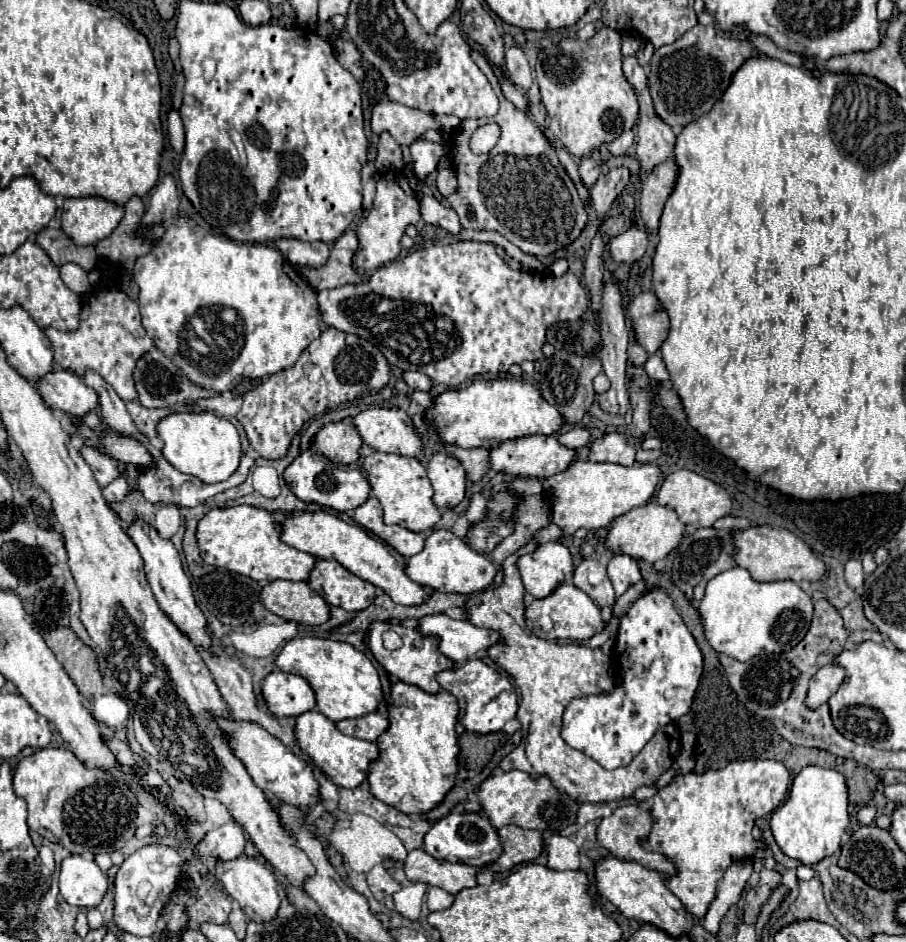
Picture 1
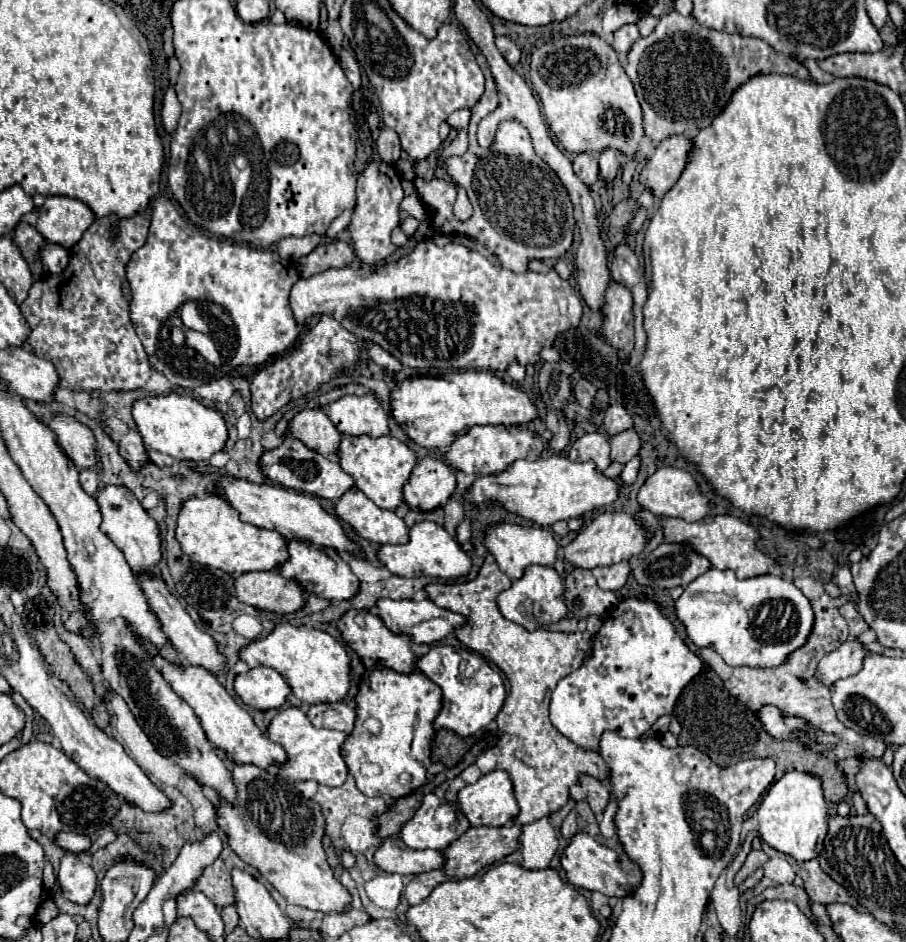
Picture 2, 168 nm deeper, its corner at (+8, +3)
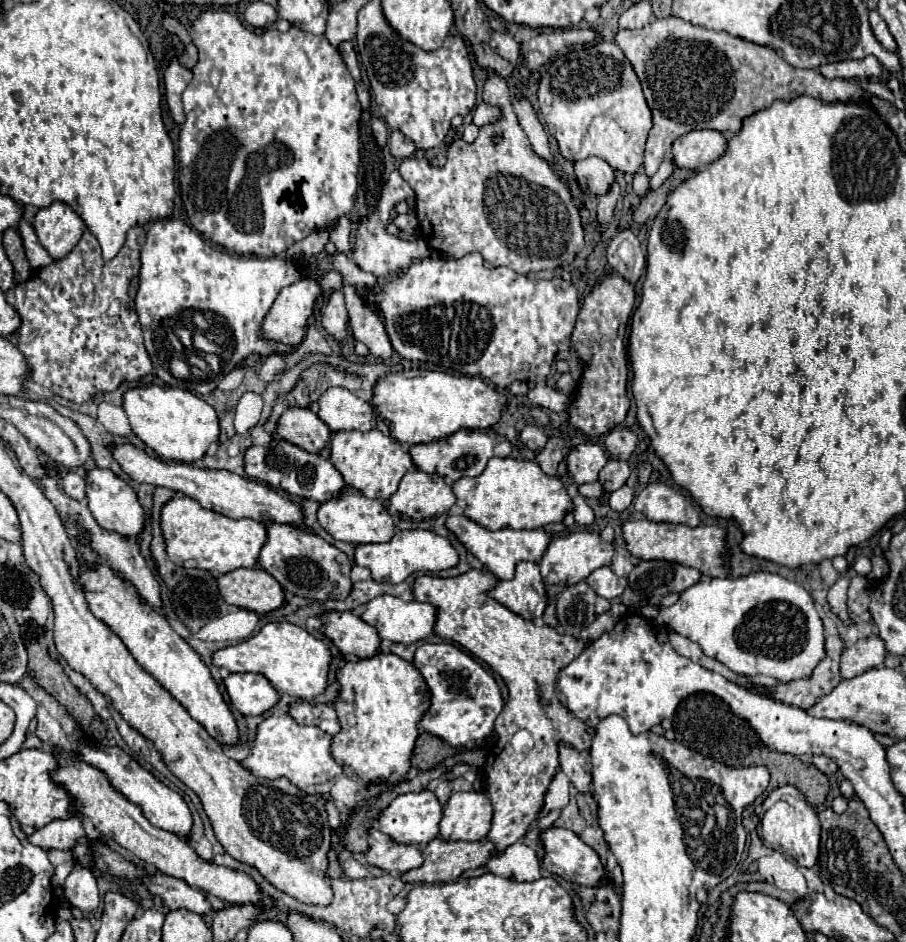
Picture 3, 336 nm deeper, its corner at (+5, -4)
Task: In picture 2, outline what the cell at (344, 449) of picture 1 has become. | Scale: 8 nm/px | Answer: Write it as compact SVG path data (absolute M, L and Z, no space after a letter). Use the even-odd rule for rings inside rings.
M322 408L302 410L290 422L290 432L294 438L298 438L310 450L322 456L336 454L340 448L340 440L342 440L342 434L336 430L336 426L332 424L332 420Z

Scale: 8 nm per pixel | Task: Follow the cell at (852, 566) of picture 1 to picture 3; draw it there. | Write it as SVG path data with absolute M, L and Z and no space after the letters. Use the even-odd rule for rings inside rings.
M841 575L837 579L837 583L829 589L827 593L827 603L831 607L831 611L845 623L845 625L851 625L851 615L849 615L849 609L847 609L847 589L849 589L849 577L847 575Z

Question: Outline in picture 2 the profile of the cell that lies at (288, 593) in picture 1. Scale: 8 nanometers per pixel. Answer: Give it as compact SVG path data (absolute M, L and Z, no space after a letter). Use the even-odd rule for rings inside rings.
M278 570L242 574L236 578L234 586L238 600L266 612L292 614L306 606L304 590L300 584L280 576Z

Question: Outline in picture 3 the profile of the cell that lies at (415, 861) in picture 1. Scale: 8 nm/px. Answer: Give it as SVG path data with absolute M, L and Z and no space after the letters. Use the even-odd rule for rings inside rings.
M375 827L367 829L367 839L369 849L365 853L365 859L369 865L381 867L389 873L405 873L407 869L419 867L423 863L419 847L397 843L385 833L379 833Z

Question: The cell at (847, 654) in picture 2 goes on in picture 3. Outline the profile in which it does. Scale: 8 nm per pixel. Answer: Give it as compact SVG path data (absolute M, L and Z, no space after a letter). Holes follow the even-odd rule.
M879 635L857 641L853 647L845 649L841 655L841 677L851 679L869 669L881 667L885 659L885 643Z

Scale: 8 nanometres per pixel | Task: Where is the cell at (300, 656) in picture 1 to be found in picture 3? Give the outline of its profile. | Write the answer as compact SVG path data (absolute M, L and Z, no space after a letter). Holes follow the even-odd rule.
M271 621L263 625L257 635L251 635L237 645L229 645L213 653L213 665L225 667L231 673L261 673L279 693L289 693L295 699L307 701L327 687L329 663L331 655L327 645L321 639L309 635L305 629L287 621Z

